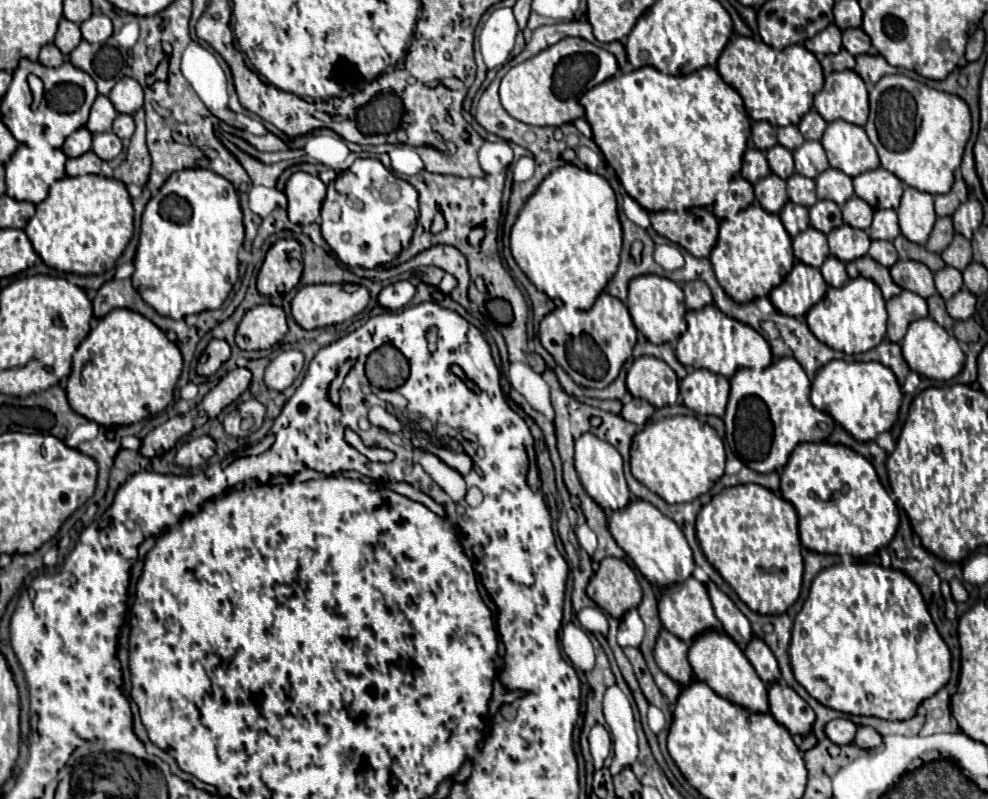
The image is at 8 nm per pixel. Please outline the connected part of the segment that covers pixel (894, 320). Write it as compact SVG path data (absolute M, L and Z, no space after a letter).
M902 291L900 295L892 297L886 303L886 307L888 307L888 339L896 343L902 341L910 321L928 315L926 299L912 291Z

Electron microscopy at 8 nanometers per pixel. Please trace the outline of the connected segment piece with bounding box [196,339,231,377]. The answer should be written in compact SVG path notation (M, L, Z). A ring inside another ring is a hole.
M212 339L204 351L204 357L200 359L196 367L196 372L200 376L209 377L230 357L231 348L226 341Z

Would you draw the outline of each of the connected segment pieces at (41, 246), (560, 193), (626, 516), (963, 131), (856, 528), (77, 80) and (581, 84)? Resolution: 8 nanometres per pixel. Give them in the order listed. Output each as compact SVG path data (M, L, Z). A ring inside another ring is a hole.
M104 175L62 177L52 183L50 195L36 205L36 215L26 225L34 251L42 261L64 273L98 275L114 267L134 233L134 207L122 181Z
M566 163L552 171L538 189L524 203L516 223L510 231L510 251L518 267L536 285L536 289L548 293L550 299L560 299L574 309L590 309L606 283L614 277L620 262L622 227L616 209L616 197L604 177L588 169L580 169Z
M632 499L624 509L610 511L606 519L608 519L608 529L612 537L616 539L616 543L626 551L626 555L634 561L640 573L654 587L666 587L672 583L680 583L692 575L696 565L694 565L692 549L682 529L672 519L668 519L664 513L660 513L652 503L644 499Z
M884 75L870 89L870 105L870 121L864 129L872 139L878 137L880 141L880 145L874 145L880 165L914 189L932 195L948 193L972 131L966 101L906 75Z
M800 443L782 471L780 493L798 513L802 545L816 553L870 555L888 545L898 529L896 503L882 487L872 463L846 445Z
M22 59L18 69L14 71L14 79L12 79L6 95L2 97L2 121L4 121L4 125L8 125L8 129L20 143L36 145L42 139L50 147L62 147L64 139L72 131L86 125L88 113L90 113L90 107L92 107L96 95L98 93L96 93L94 79L86 71L74 67L70 61L64 61L60 67L44 67L38 61ZM28 73L34 73L44 81L44 101L40 103L40 107L36 111L30 109L32 91L26 81Z
M566 37L538 55L514 65L500 83L500 99L504 109L518 121L528 125L560 127L584 115L578 103L584 91L618 73L618 63L612 53L578 37Z

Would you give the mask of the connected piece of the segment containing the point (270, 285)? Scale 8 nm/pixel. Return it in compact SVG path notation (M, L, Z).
M296 239L276 241L262 263L258 273L258 291L262 295L288 293L294 289L302 275L302 247Z

